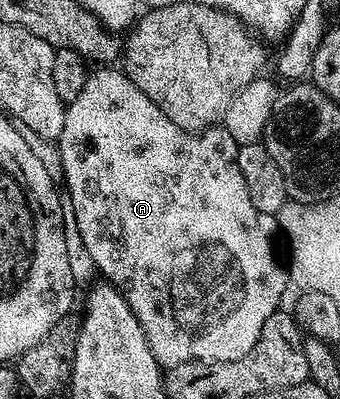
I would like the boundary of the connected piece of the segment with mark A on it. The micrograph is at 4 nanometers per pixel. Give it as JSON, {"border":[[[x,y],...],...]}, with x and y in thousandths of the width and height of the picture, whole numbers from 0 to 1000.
{"border":[[[297,168],[288,178],[265,180],[256,208],[244,218],[244,228],[232,228],[232,248],[200,256],[191,278],[191,306],[185,308],[185,328],[174,346],[174,366],[182,388],[185,429],[191,431],[185,459],[203,469],[203,494],[197,494],[200,511],[221,519],[221,549],[232,559],[232,581],[244,586],[244,609],[256,617],[256,632],[268,637],[268,649],[279,659],[288,687],[303,697],[312,694],[318,712],[329,722],[341,724],[347,734],[365,744],[371,759],[376,759],[385,779],[397,789],[397,799],[415,815],[415,825],[426,835],[426,850],[438,862],[438,877],[450,882],[450,892],[462,897],[465,907],[488,910],[500,917],[524,915],[529,905],[547,902],[550,885],[544,875],[571,875],[571,887],[579,890],[615,890],[603,885],[638,885],[626,890],[650,890],[671,865],[709,865],[735,867],[756,857],[756,842],[768,837],[768,822],[774,810],[797,787],[818,782],[821,767],[815,764],[826,754],[826,742],[838,734],[838,704],[844,714],[844,674],[835,662],[826,664],[815,657],[815,644],[803,637],[803,591],[818,591],[821,584],[821,554],[806,536],[776,534],[762,529],[750,519],[750,509],[738,509],[738,489],[726,479],[726,459],[715,459],[715,439],[703,429],[697,416],[697,378],[703,366],[691,348],[679,343],[671,326],[659,318],[629,318],[612,328],[594,331],[588,338],[571,338],[556,328],[535,328],[524,323],[515,308],[503,308],[503,298],[491,298],[491,288],[479,288],[479,278],[468,278],[468,268],[456,268],[456,258],[444,258],[444,248],[432,238],[421,238],[421,228],[409,228],[409,218],[397,218],[397,208],[385,208],[385,198],[371,193],[365,180],[332,175],[332,168]]]}

